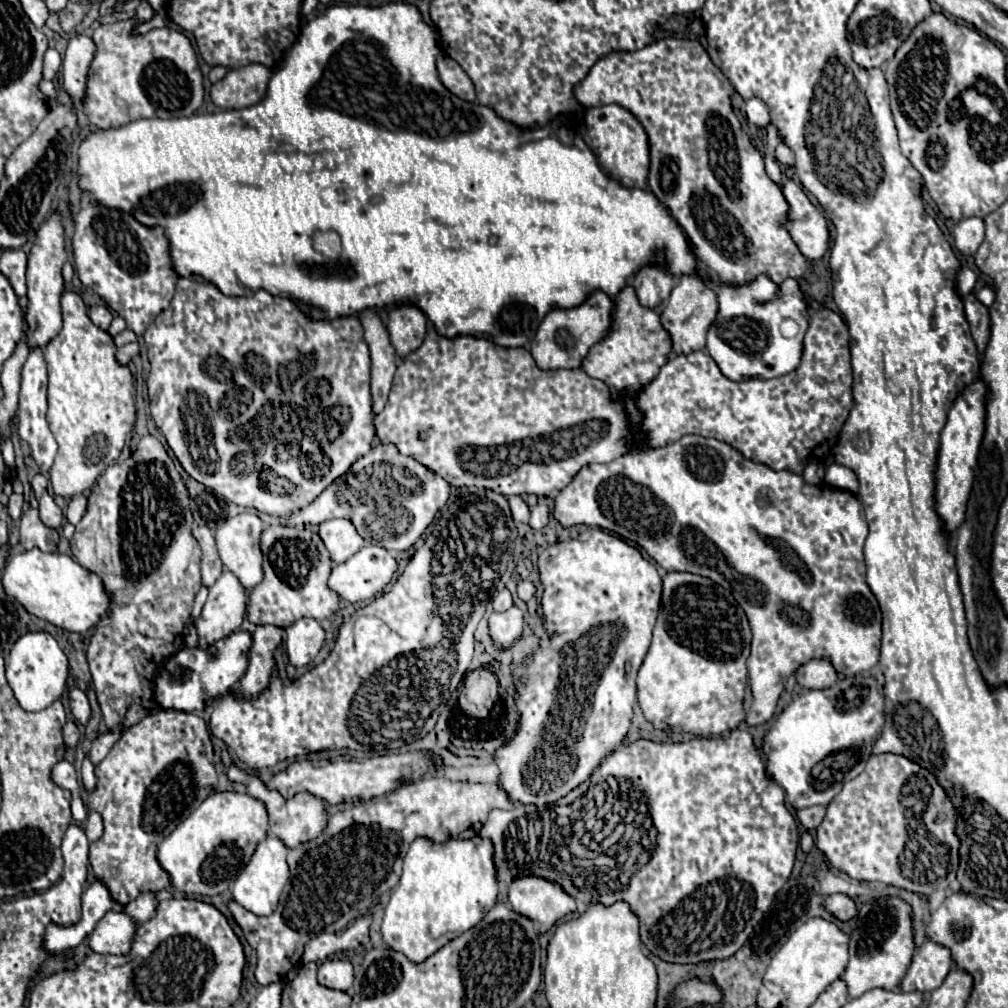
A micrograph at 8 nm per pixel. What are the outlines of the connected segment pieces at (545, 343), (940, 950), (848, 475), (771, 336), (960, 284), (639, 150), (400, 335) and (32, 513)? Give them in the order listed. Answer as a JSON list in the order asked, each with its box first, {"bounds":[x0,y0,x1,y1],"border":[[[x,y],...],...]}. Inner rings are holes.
[{"bounds":[530,290,612,370],"border":[[[592,290],[580,306],[568,310],[564,308],[550,310],[544,316],[534,340],[530,342],[530,352],[542,370],[580,368],[580,360],[586,356],[592,344],[600,342],[606,336],[610,322],[612,322],[612,298],[602,290]]]},{"bounds":[900,940,952,992],"border":[[[926,940],[914,954],[912,964],[906,972],[906,976],[900,982],[902,992],[932,992],[948,972],[952,970],[952,956],[950,950]]]},{"bounds":[826,464,858,494],"border":[[[828,464],[826,466],[826,484],[838,488],[838,490],[848,490],[852,494],[858,492],[858,478],[848,467],[838,464]]]},{"bounds":[706,276,808,378],"border":[[[758,276],[740,288],[718,286],[714,280],[706,284],[716,290],[720,304],[718,318],[708,330],[706,348],[726,378],[776,378],[798,368],[802,338],[808,328],[808,308],[796,280],[786,280],[780,288],[768,276]],[[788,318],[800,326],[794,338],[784,338],[780,332],[780,324]]]},{"bounds":[956,269,977,296],"border":[[[961,269],[956,276],[957,289],[960,296],[970,294],[976,284],[977,276],[970,269]]]},{"bounds":[584,104,650,188],"border":[[[608,104],[600,108],[588,108],[588,128],[584,116],[584,140],[590,150],[596,154],[600,168],[610,178],[618,180],[628,188],[644,188],[648,182],[648,166],[650,166],[650,150],[648,150],[648,134],[640,126],[640,122],[622,106]]]},{"bounds":[388,306,428,360],"border":[[[402,306],[390,310],[388,334],[390,342],[398,354],[398,360],[404,360],[412,350],[418,350],[426,338],[428,324],[426,316],[414,306]]]},{"bounds":[20,508,58,552],"border":[[[30,508],[22,514],[20,522],[20,546],[24,550],[40,548],[44,552],[56,552],[58,546],[58,532],[52,528],[46,528],[42,520],[38,518],[38,510]]]}]

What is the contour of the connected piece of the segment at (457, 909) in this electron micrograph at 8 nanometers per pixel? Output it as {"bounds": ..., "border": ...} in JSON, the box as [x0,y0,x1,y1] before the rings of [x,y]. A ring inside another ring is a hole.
{"bounds":[380,838,498,962],"border":[[[418,838],[412,842],[406,858],[402,876],[390,896],[388,906],[384,908],[380,934],[384,944],[390,950],[402,952],[410,962],[424,962],[436,950],[446,946],[452,938],[458,938],[462,932],[470,930],[484,918],[488,910],[496,904],[498,880],[492,862],[492,842],[486,838],[468,838],[468,840],[448,840],[446,844],[436,844],[428,838]]]}

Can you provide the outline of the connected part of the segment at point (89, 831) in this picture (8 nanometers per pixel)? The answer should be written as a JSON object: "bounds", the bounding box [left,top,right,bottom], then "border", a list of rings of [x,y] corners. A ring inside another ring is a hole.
{"bounds":[85,812,104,842],"border":[[[90,812],[88,820],[86,820],[85,833],[90,842],[100,839],[104,832],[102,818],[98,812]]]}

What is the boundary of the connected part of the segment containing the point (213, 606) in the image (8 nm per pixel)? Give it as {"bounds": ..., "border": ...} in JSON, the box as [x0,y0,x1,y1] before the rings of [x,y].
{"bounds":[196,570,246,650],"border":[[[224,570],[216,584],[210,588],[208,600],[196,622],[198,646],[206,650],[218,640],[228,638],[228,634],[240,630],[244,614],[246,590],[232,572]]]}

